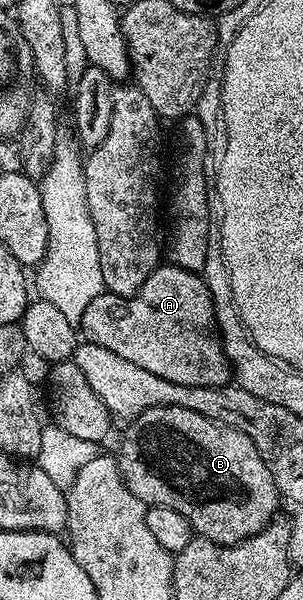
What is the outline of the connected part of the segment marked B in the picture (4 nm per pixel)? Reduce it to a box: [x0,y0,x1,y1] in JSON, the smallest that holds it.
[118,407,278,547]

